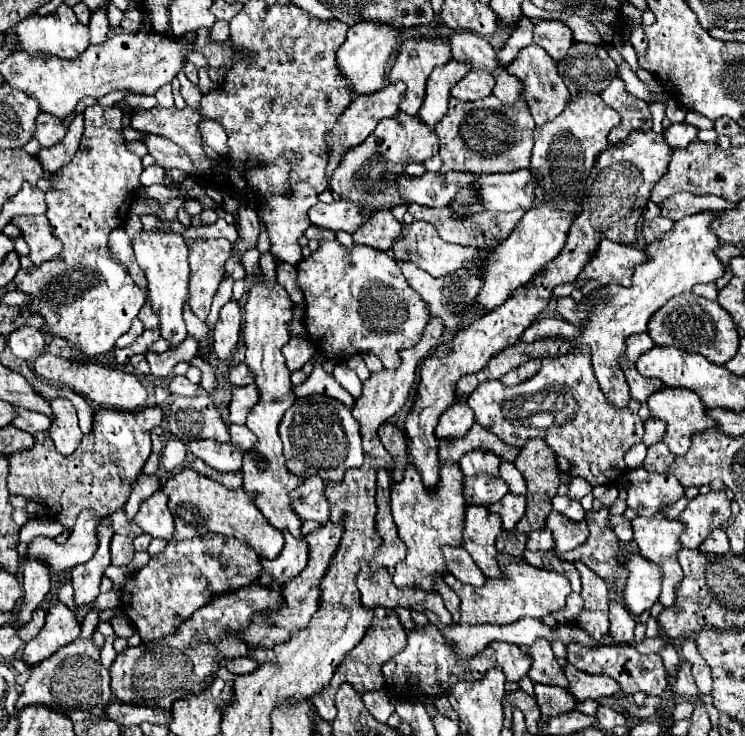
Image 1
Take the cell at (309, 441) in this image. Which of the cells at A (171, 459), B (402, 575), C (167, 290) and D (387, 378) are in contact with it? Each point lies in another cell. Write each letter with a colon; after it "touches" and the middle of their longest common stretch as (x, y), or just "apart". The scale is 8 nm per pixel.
A: apart
B: apart
C: apart
D: touches (359, 431)

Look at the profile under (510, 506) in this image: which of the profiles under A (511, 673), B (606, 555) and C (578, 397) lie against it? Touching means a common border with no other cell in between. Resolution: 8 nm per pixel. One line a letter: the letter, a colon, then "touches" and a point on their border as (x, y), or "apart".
A: apart
B: apart
C: apart

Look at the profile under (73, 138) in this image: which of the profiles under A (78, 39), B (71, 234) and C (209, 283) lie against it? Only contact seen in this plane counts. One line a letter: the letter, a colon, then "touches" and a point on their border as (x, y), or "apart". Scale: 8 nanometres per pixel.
A: apart
B: touches (77, 148)
C: apart

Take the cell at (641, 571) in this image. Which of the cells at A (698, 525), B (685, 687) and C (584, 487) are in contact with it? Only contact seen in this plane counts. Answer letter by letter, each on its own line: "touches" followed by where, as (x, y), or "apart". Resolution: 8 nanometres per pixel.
A: apart
B: apart
C: apart

